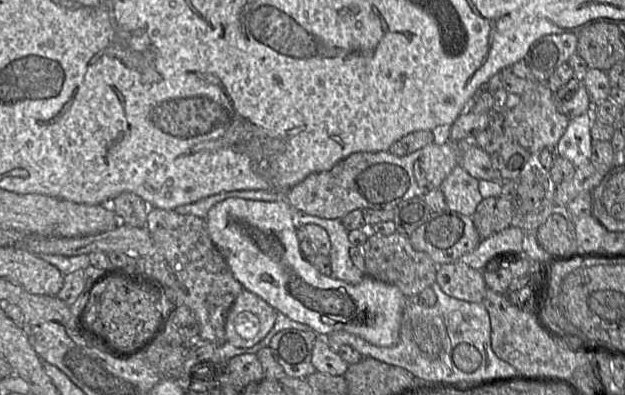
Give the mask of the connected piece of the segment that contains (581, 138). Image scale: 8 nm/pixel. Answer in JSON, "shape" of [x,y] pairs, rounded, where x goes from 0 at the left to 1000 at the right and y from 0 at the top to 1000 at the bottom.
{"shape":[[[946,281],[912,301],[902,339],[888,370],[890,392],[909,403],[922,425],[944,413],[947,306]]]}

